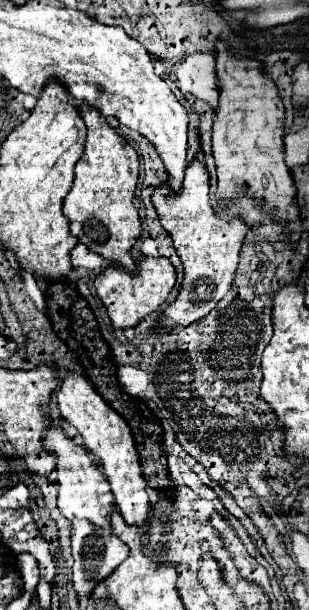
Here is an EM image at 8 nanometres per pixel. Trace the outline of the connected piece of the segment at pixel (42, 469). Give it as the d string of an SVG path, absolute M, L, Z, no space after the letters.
M40 451L40 453L26 453L24 461L28 465L28 471L34 473L34 475L48 475L56 467L54 457L50 457L44 451Z

